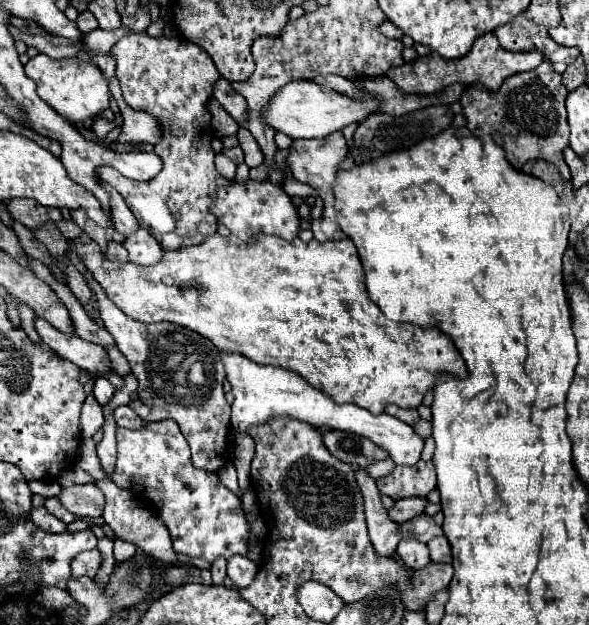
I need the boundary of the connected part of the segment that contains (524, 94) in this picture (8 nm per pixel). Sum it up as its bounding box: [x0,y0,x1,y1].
[460,60,570,180]

